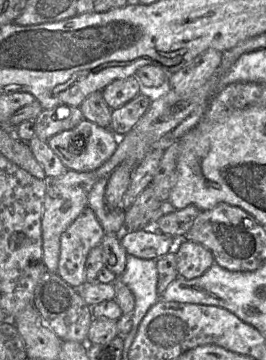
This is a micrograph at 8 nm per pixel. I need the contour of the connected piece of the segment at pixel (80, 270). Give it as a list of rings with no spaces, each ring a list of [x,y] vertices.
[[[88,206],[60,237],[57,275],[75,289],[86,283],[85,263],[89,252],[100,245],[105,232],[94,211]]]

